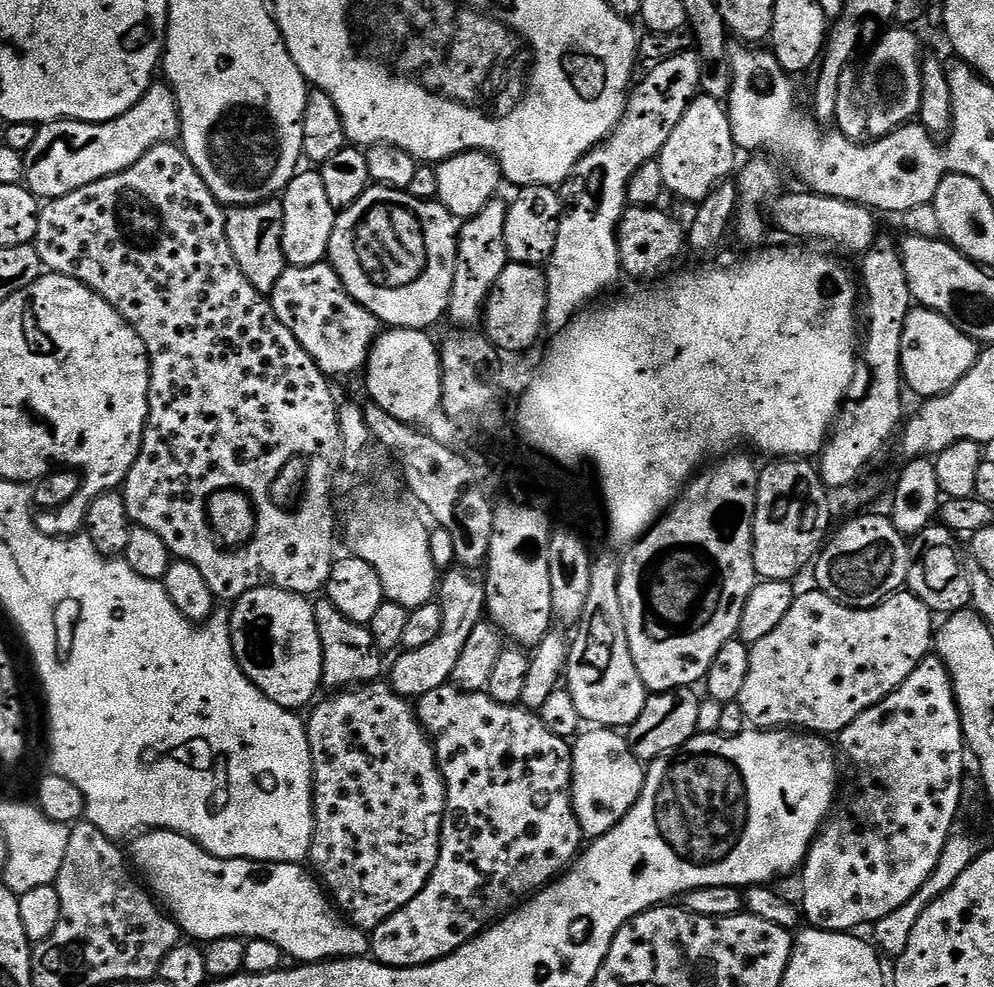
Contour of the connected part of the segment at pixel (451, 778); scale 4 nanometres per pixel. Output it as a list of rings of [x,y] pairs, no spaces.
[[[452,682],[438,686],[438,690],[430,690],[430,694],[419,697],[415,709],[416,715],[420,718],[420,725],[434,741],[436,761],[440,763],[440,772],[443,774],[444,785],[447,786],[447,810],[443,831],[446,835],[446,855],[441,857],[440,870],[431,876],[427,886],[407,906],[395,912],[390,920],[383,920],[371,933],[371,959],[391,968],[417,968],[423,964],[432,964],[456,952],[462,945],[471,943],[473,937],[480,935],[490,923],[559,877],[575,861],[582,848],[580,840],[585,839],[572,805],[572,744],[563,736],[550,734],[550,730],[546,730],[535,711],[515,704],[498,702],[489,696],[487,691],[466,692]]]

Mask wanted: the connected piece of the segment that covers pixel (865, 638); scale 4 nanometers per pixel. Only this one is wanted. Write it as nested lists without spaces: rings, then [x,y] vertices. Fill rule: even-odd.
[[[819,590],[801,591],[786,618],[762,642],[751,645],[750,670],[738,701],[740,712],[756,730],[799,730],[835,737],[858,714],[882,702],[934,648],[934,613],[907,590],[888,596],[872,608],[849,608]]]

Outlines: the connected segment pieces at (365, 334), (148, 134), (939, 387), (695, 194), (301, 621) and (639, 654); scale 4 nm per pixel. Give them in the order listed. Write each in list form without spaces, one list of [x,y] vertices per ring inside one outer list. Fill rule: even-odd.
[[[327,262],[301,268],[285,267],[282,278],[270,293],[274,314],[298,338],[310,358],[329,378],[352,376],[361,371],[368,360],[368,351],[382,331],[380,321],[370,314],[342,286],[338,274]]]
[[[156,82],[133,108],[113,120],[87,124],[81,120],[53,120],[36,129],[34,146],[23,153],[24,184],[37,200],[57,200],[82,186],[118,174],[154,146],[173,143],[180,134],[180,111],[167,83]]]
[[[913,307],[906,318],[906,326],[902,330],[902,350],[900,351],[900,374],[903,383],[912,392],[917,392],[920,398],[931,398],[940,396],[943,392],[949,392],[962,377],[972,368],[972,363],[976,361],[978,355],[978,345],[966,334],[958,330],[942,314],[938,314],[929,308]]]
[[[701,94],[692,101],[686,114],[682,114],[682,122],[678,122],[678,126],[674,126],[670,138],[666,138],[666,146],[662,146],[658,157],[662,166],[662,182],[669,193],[673,192],[674,195],[681,196],[684,200],[699,202],[706,199],[723,180],[727,180],[733,175],[734,169],[737,167],[736,155],[738,155],[738,149],[730,130],[727,107],[713,96]]]
[[[255,588],[235,601],[233,608],[236,609],[230,612],[232,649],[238,666],[246,678],[250,678],[250,682],[254,682],[254,686],[266,694],[266,698],[278,702],[278,706],[293,710],[307,709],[317,699],[316,691],[322,688],[322,642],[314,622],[314,607],[308,603],[297,592],[287,592],[281,588]]]
[[[732,454],[721,455],[719,458],[713,459],[703,470],[697,471],[696,475],[688,481],[683,491],[677,495],[672,507],[657,520],[654,527],[650,528],[643,538],[637,540],[625,551],[628,553],[622,556],[620,560],[618,598],[622,602],[622,618],[626,622],[626,638],[630,642],[630,654],[634,658],[634,666],[638,670],[645,688],[652,694],[672,692],[675,688],[692,688],[696,686],[699,680],[701,683],[707,677],[710,662],[714,662],[718,650],[722,650],[722,646],[726,646],[726,642],[730,642],[739,633],[746,598],[750,598],[750,594],[756,589],[758,583],[756,567],[754,566],[754,554],[752,553],[756,487],[760,481],[758,464],[755,464],[748,456],[728,455]]]

